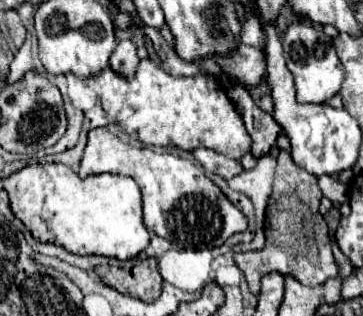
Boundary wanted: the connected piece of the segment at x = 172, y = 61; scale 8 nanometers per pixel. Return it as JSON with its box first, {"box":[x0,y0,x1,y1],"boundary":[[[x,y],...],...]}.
{"box":[142,25,206,77],"boundary":[[[142,25],[142,29],[144,29],[144,33],[152,39],[154,49],[158,51],[158,55],[160,55],[160,59],[162,59],[162,67],[164,67],[168,73],[172,73],[174,77],[182,77],[182,75],[188,77],[188,75],[198,75],[198,73],[204,73],[204,75],[206,75],[204,69],[200,69],[200,67],[196,67],[196,65],[190,65],[190,63],[184,63],[184,61],[170,49],[170,45],[164,41],[164,37],[160,35],[160,31],[156,31],[156,29],[148,27],[148,25]]]}

